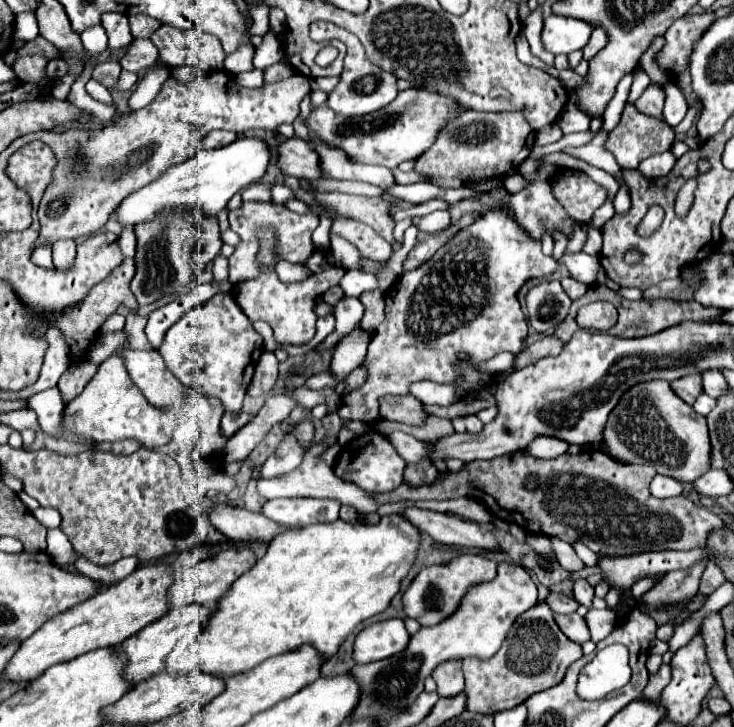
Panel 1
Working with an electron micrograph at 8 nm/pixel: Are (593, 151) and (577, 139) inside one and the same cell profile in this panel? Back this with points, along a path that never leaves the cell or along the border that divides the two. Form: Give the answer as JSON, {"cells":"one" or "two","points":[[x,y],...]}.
{"cells":"two","points":[[563,151],[566,147],[582,147],[587,145],[599,133],[598,131]]}

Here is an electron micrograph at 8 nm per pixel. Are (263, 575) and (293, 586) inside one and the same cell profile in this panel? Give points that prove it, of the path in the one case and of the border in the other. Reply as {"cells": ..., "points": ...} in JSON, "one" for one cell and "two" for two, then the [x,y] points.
{"cells":"one","points":[[279,579]]}

